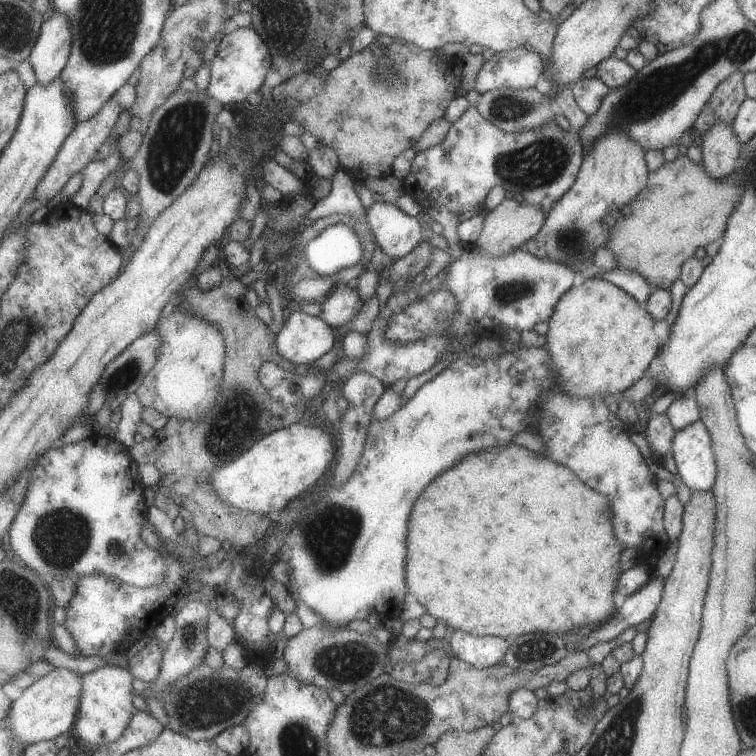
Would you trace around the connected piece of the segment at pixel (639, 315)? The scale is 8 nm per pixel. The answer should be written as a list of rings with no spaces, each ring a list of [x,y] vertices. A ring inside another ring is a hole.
[[[604,278],[585,279],[580,286],[572,287],[558,300],[547,333],[546,345],[555,359],[560,388],[578,398],[616,396],[628,390],[644,376],[650,362],[661,350],[662,341],[654,331],[654,323],[644,305]]]

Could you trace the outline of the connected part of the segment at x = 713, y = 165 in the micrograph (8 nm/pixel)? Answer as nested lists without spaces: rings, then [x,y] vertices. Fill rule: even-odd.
[[[716,122],[703,138],[699,138],[699,143],[702,146],[702,163],[712,178],[722,180],[734,172],[740,154],[740,142],[732,126],[724,122]]]

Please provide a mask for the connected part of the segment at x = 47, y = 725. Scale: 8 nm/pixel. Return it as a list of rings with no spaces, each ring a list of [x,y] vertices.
[[[58,667],[45,677],[37,678],[31,687],[24,690],[23,695],[15,700],[14,708],[12,708],[11,716],[8,718],[12,720],[12,732],[16,734],[18,742],[24,742],[26,747],[44,740],[52,740],[58,736],[70,734],[70,730],[76,720],[80,718],[80,708],[83,705],[84,696],[84,674],[80,675],[68,668]]]

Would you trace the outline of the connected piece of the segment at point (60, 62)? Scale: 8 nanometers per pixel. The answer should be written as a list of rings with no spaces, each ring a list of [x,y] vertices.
[[[56,12],[43,26],[42,36],[29,58],[36,69],[39,84],[54,84],[70,64],[74,48],[72,20],[64,12]]]

